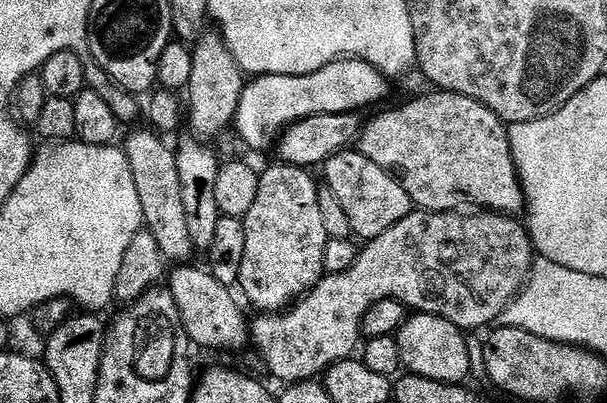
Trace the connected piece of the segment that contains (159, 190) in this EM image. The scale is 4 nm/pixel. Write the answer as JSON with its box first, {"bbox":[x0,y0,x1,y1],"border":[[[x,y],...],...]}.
{"bbox":[123,129,195,264],"border":[[[145,129],[133,133],[123,144],[135,187],[141,201],[144,227],[149,231],[166,261],[183,264],[190,261],[195,252],[187,227],[187,214],[183,206],[182,184],[176,153],[154,131]]]}

